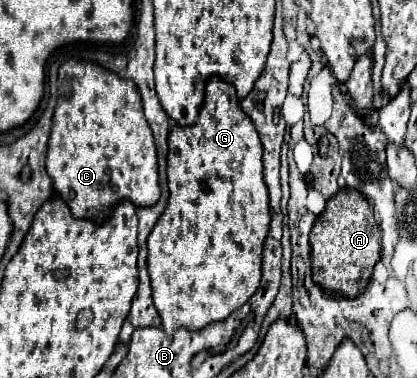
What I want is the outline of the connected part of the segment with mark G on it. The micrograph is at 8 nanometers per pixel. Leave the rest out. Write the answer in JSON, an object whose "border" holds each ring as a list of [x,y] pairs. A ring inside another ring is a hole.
{"border":[[[210,79],[200,121],[192,127],[176,125],[170,131],[168,147],[170,199],[148,237],[152,297],[166,333],[180,327],[198,331],[210,323],[228,319],[260,287],[262,247],[270,231],[270,199],[262,177],[262,143],[254,123],[240,109],[236,89],[222,79]]]}

